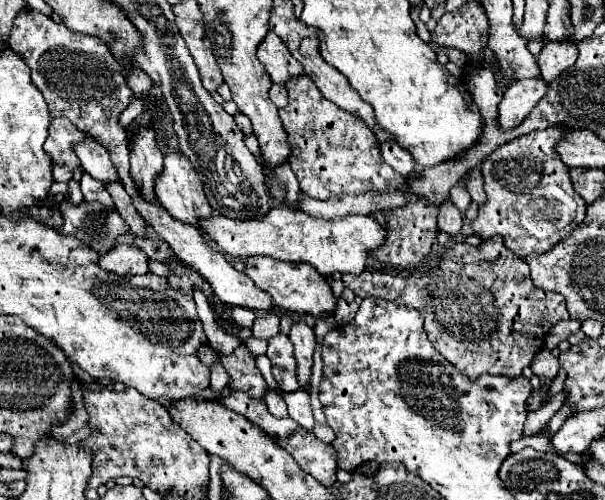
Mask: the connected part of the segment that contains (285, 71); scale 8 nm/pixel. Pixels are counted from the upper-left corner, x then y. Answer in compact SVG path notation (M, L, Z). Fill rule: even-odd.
M268 32L264 42L258 46L258 58L264 64L274 84L286 84L290 78L304 74L304 68L300 66L300 62L292 58L284 42L272 32Z

